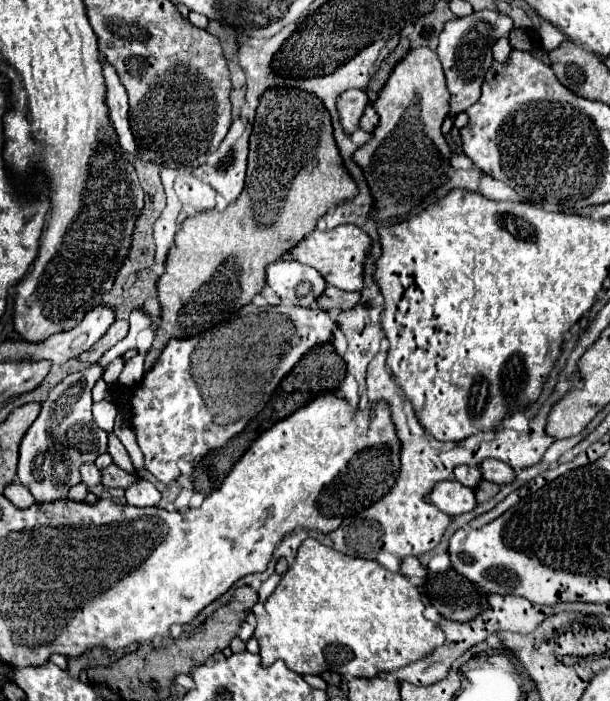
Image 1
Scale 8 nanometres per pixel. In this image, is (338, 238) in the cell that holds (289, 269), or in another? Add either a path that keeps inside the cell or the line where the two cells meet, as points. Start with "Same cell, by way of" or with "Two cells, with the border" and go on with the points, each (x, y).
Two cells, with the border (286, 258), (297, 260), (299, 263), (315, 268), (324, 276), (327, 285)

